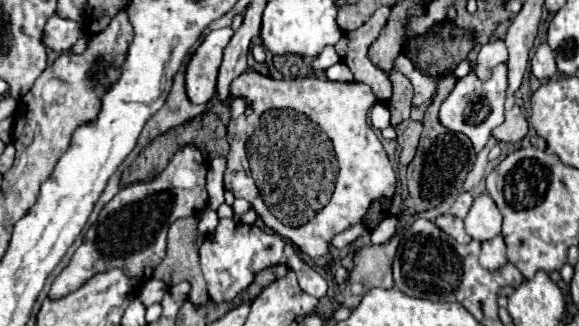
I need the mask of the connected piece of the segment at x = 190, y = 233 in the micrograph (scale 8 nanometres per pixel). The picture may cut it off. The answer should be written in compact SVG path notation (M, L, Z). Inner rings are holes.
M179 218L171 224L169 228L169 236L167 236L167 256L161 260L161 264L155 268L153 276L163 280L167 286L179 284L183 280L191 282L191 292L189 292L189 300L195 306L205 306L209 302L207 296L207 286L205 286L205 278L201 274L201 266L199 266L199 244L203 244L205 234L199 232L197 228L197 218Z

